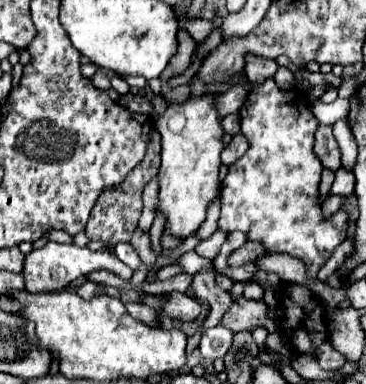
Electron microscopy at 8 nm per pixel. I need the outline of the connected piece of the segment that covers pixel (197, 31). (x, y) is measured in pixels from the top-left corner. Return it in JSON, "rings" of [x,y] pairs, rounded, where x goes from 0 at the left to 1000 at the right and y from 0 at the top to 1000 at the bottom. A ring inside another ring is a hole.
{"rings":[[[530,49],[519,60],[508,60],[508,76],[514,86],[530,96],[536,112],[552,112],[585,76],[585,60],[579,55],[563,55],[563,49]]]}

